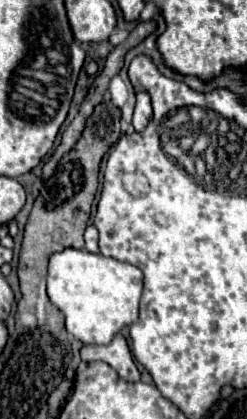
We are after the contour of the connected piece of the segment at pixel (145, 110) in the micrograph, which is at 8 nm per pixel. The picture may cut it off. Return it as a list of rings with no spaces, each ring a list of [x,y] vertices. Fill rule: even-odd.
[[[138,92],[136,94],[136,108],[134,108],[134,118],[132,126],[136,130],[144,130],[146,124],[152,118],[152,104],[150,104],[150,94],[148,92]]]

